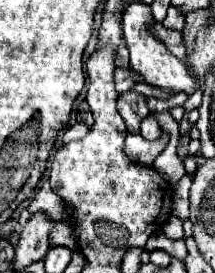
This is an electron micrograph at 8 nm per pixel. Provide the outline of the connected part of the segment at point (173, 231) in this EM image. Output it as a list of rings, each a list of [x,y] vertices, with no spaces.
[[[171,217],[165,225],[163,225],[163,231],[169,239],[183,239],[183,223],[181,219],[177,217]]]

